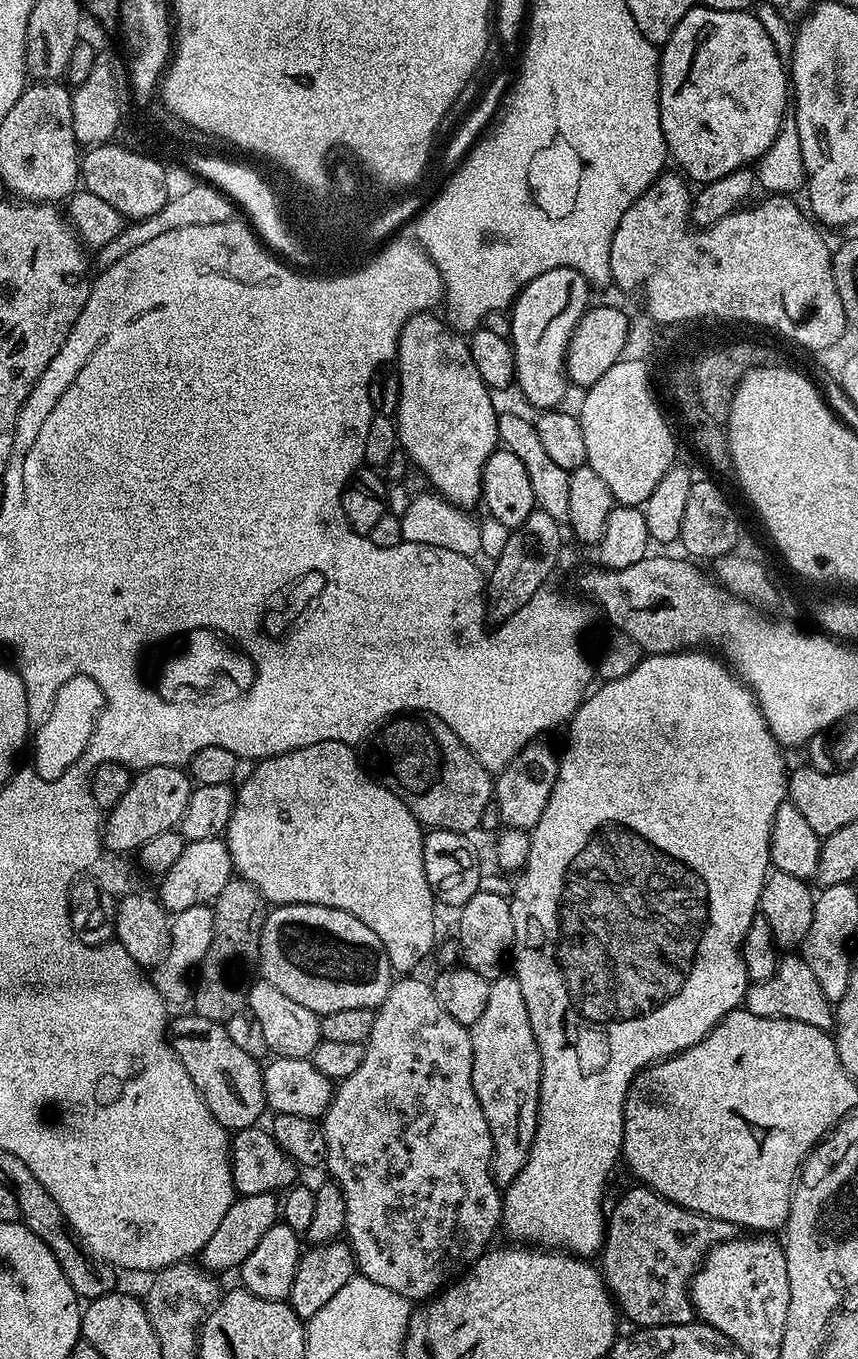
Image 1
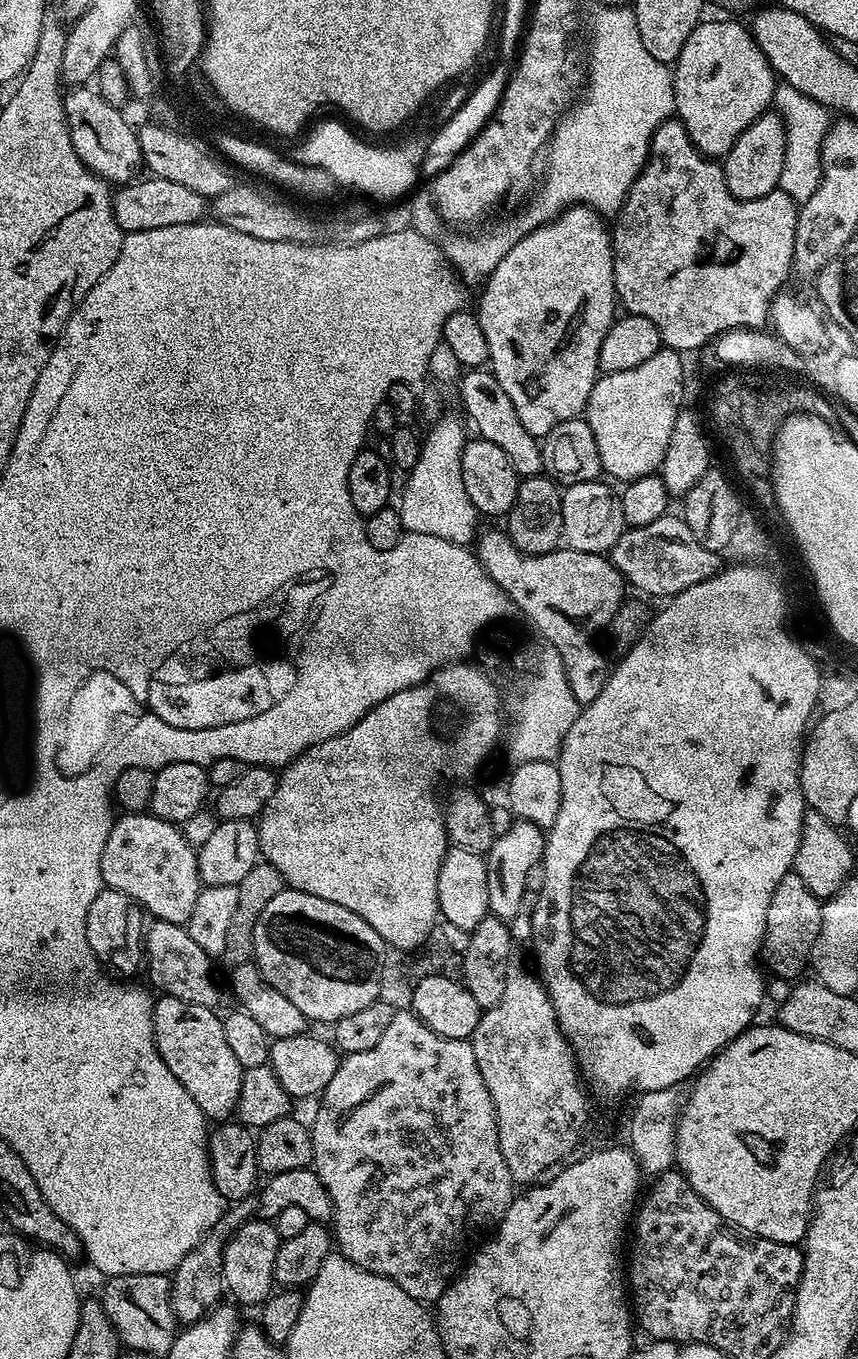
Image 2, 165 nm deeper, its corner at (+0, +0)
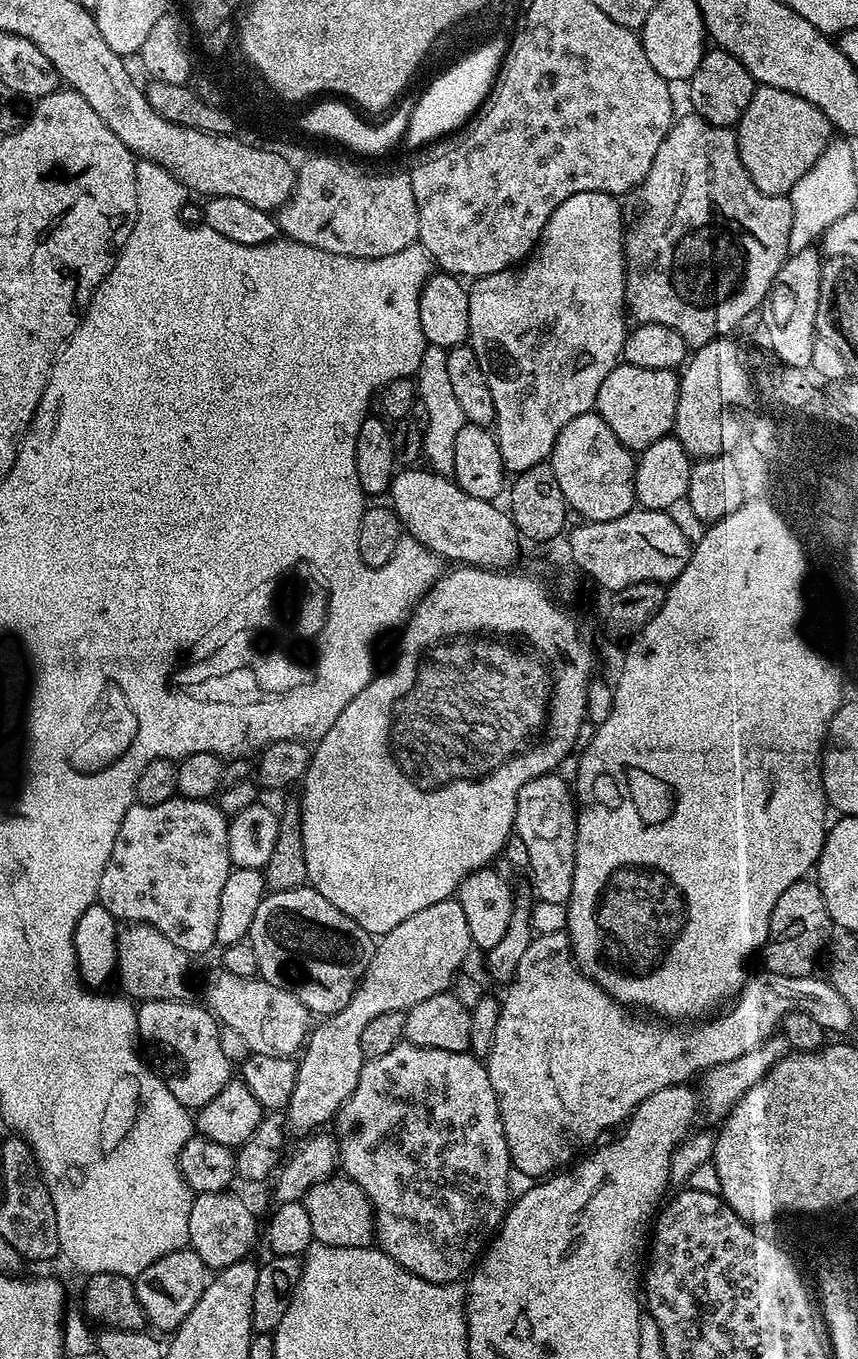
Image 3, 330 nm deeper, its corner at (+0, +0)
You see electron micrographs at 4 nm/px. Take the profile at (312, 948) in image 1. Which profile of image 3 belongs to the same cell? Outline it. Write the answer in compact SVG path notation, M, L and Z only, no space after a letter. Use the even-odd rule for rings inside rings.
M310 886L281 892L269 891L262 906L258 906L258 914L254 914L250 943L254 954L258 954L259 979L294 994L294 998L298 998L298 1002L302 1002L309 1013L316 1015L317 1012L317 1017L320 1018L332 1016L342 1010L346 1002L350 1002L360 979L364 977L366 966L370 966L370 958L376 952L372 935L362 930L358 922L342 914L338 906L330 906L330 902L326 902L326 898L322 898L322 894Z

